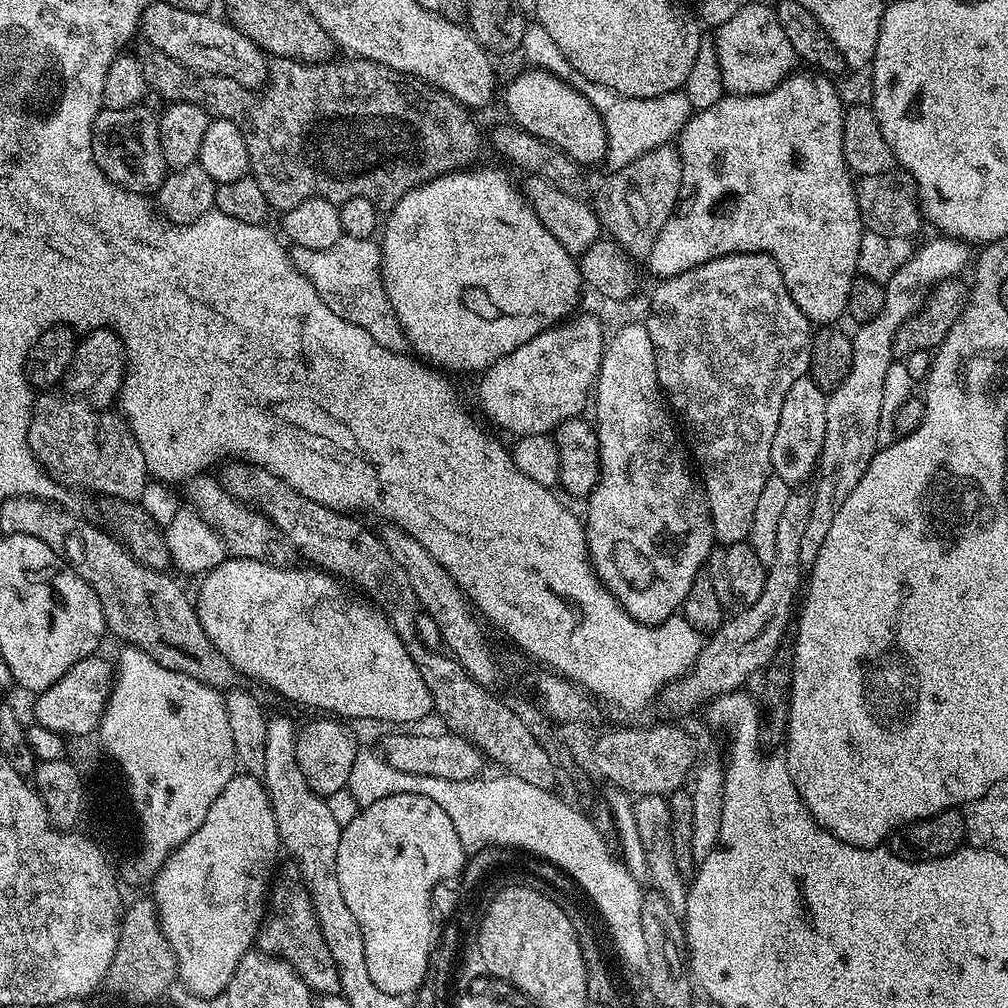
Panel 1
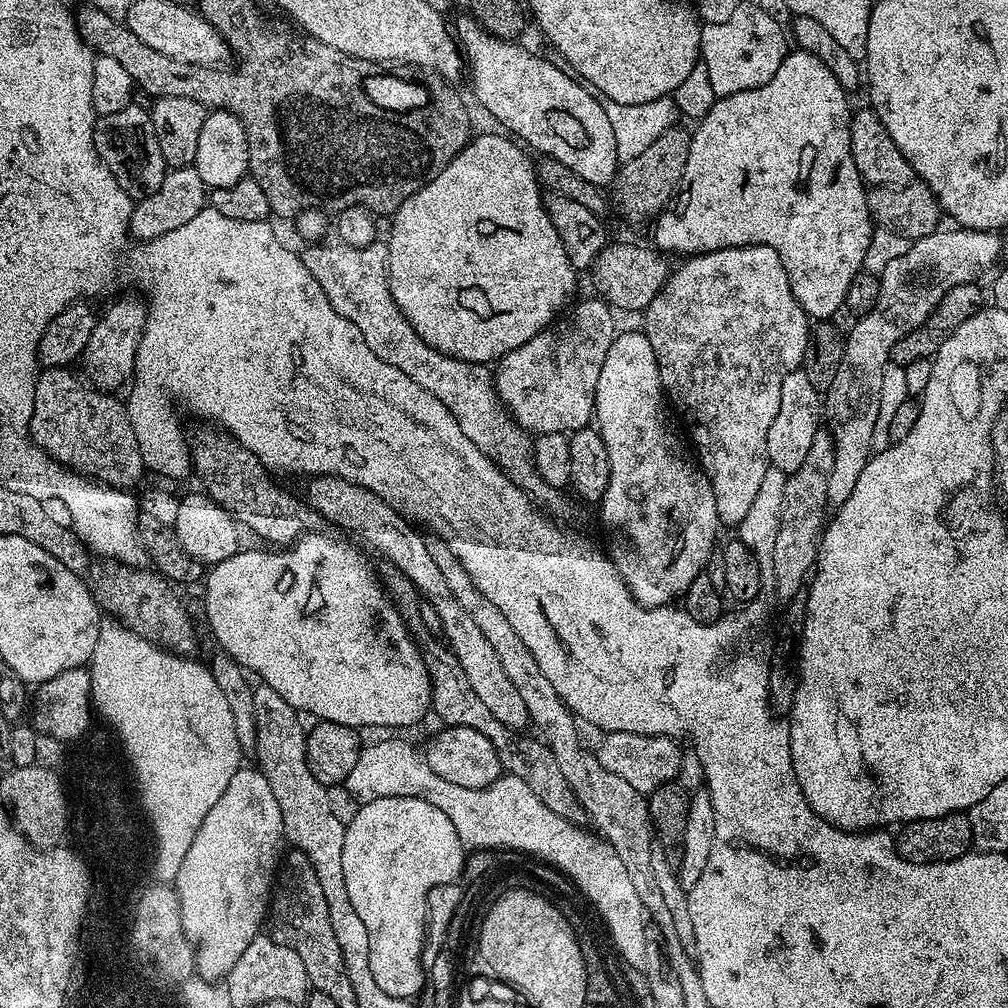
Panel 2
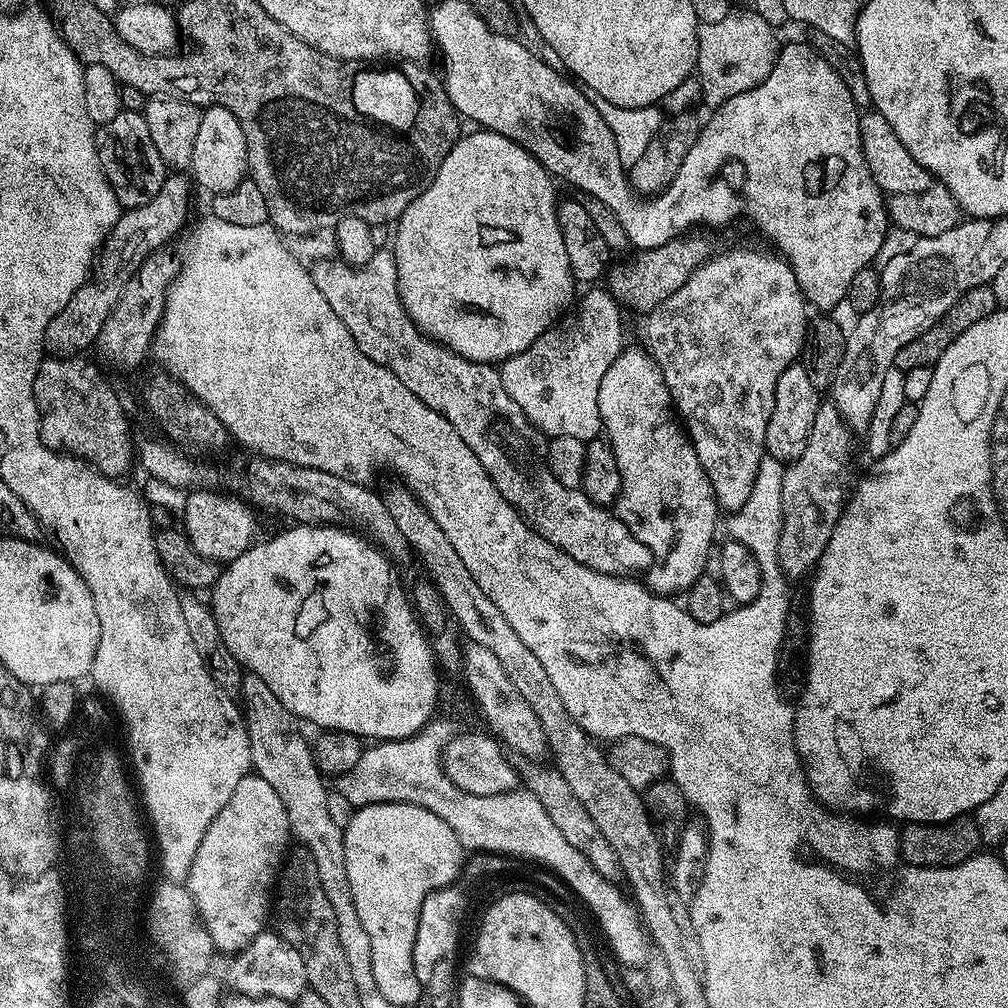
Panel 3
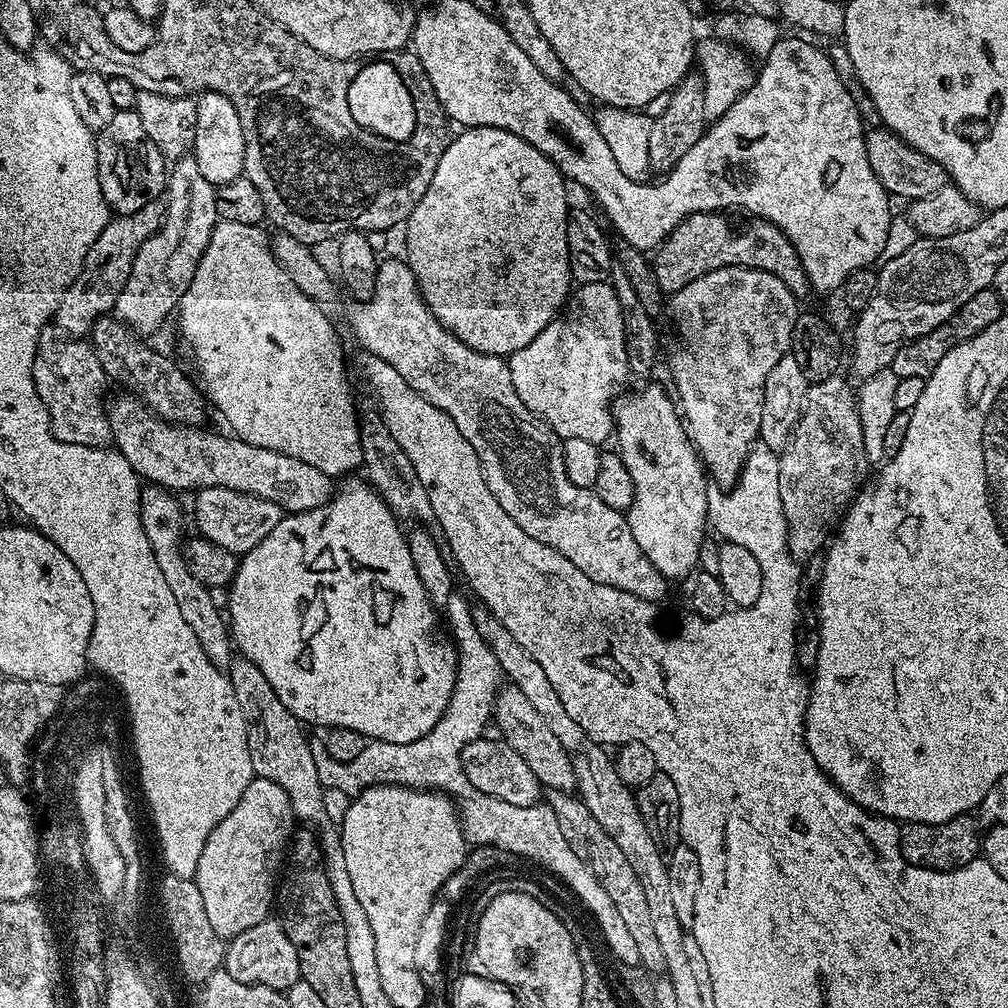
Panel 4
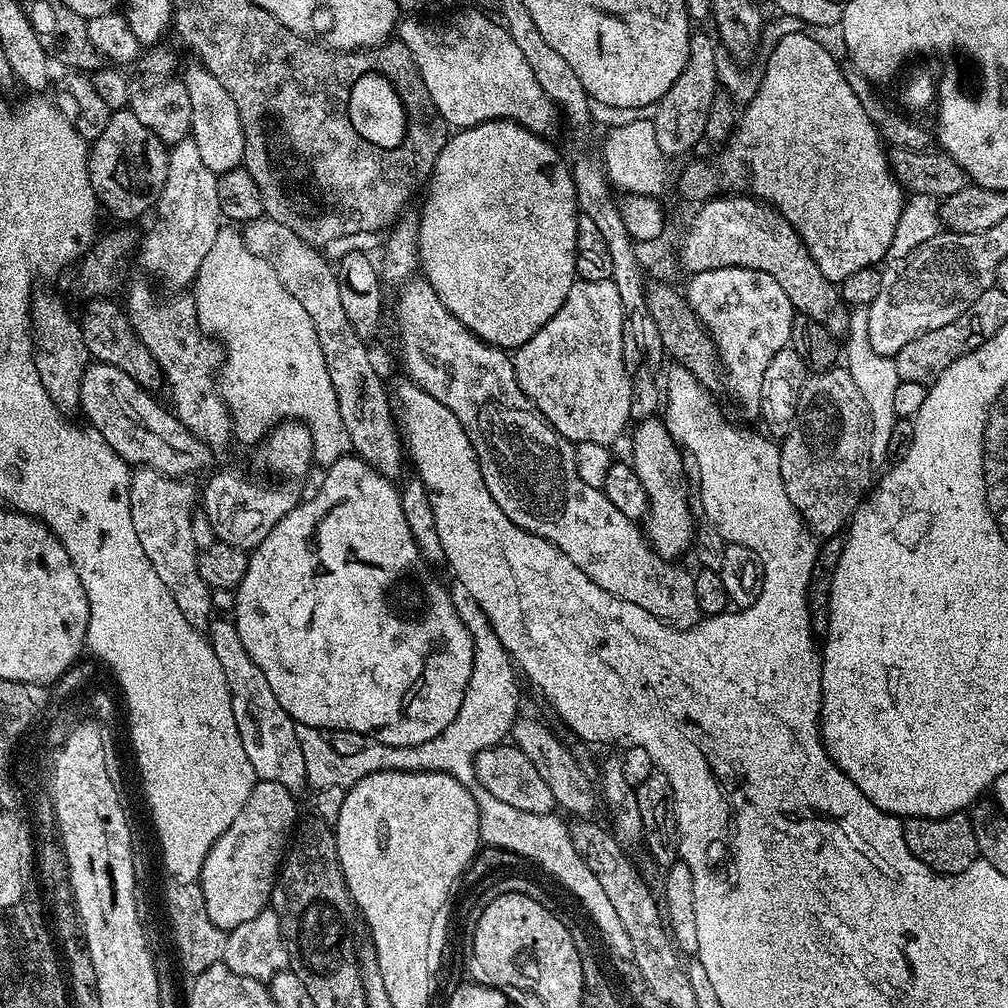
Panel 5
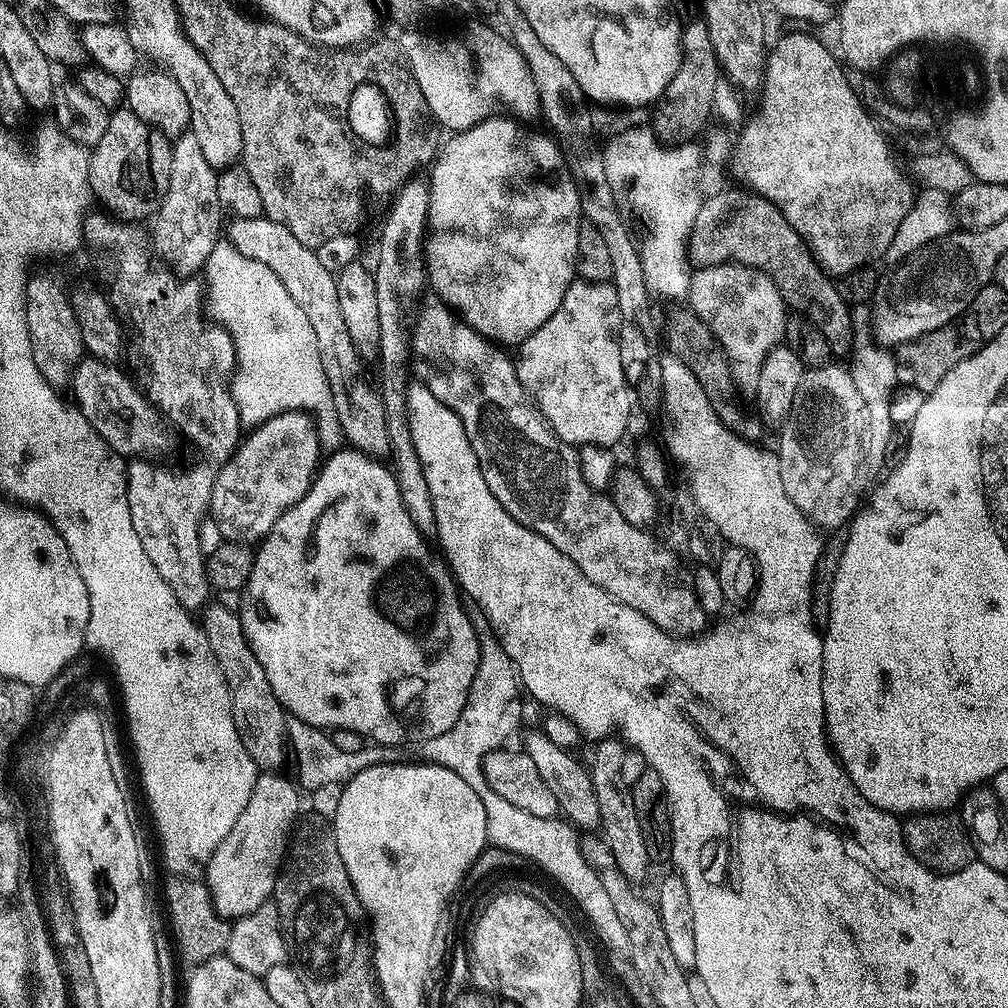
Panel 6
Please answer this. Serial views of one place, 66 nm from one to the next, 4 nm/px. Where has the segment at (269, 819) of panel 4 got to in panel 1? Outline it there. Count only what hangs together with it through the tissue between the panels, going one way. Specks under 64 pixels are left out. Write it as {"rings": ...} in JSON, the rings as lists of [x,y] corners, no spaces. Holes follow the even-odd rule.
{"rings":[[[237,774],[226,782],[226,790],[214,798],[214,806],[206,810],[202,826],[168,855],[156,879],[151,881],[150,896],[156,902],[160,929],[174,950],[179,983],[194,995],[221,995],[238,962],[255,945],[268,903],[268,889],[278,864],[276,855],[281,852],[278,826],[263,779],[256,774]]]}

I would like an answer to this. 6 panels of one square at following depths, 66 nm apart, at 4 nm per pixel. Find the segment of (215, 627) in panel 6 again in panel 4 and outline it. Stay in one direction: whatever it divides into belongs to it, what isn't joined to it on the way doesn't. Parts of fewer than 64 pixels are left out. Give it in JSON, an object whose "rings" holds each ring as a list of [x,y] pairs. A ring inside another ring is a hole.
{"rings":[[[239,654],[233,655],[230,666],[226,669],[226,675],[230,686],[234,686],[234,698],[238,698],[238,707],[242,709],[242,718],[246,718],[253,773],[270,782],[278,782],[278,786],[282,786],[282,790],[286,790],[286,798],[290,798],[290,806],[297,821],[304,823],[305,820],[308,823],[305,825],[308,826],[323,825],[326,821],[326,810],[322,810],[322,794],[325,789],[318,778],[318,766],[314,766],[313,745],[308,744],[307,738],[304,737],[305,725],[296,720],[294,714],[290,714],[290,710],[286,710],[286,706],[282,706],[282,702],[278,702],[278,694],[274,694],[270,682],[266,682],[262,670],[258,670],[258,666],[254,666],[254,662],[250,662]]]}

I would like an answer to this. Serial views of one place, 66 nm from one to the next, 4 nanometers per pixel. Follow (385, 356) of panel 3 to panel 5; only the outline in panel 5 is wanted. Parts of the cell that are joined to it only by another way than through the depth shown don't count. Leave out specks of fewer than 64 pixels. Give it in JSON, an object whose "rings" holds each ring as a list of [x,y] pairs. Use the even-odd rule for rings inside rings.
{"rings":[[[428,280],[409,281],[400,290],[400,297],[396,300],[396,340],[400,343],[400,364],[408,375],[405,377],[430,394],[430,398],[438,398],[438,402],[442,402],[442,406],[462,422],[462,430],[466,438],[470,438],[470,446],[474,446],[486,490],[490,490],[490,498],[498,502],[502,514],[506,514],[514,526],[554,545],[563,556],[570,558],[570,562],[574,562],[574,566],[578,566],[578,570],[582,570],[582,574],[586,574],[586,578],[590,578],[590,582],[594,582],[594,586],[602,586],[602,590],[611,596],[642,606],[646,614],[654,614],[654,618],[671,628],[685,629],[699,624],[702,613],[694,594],[693,573],[657,554],[637,521],[626,518],[626,514],[622,514],[622,510],[618,510],[601,489],[582,482],[576,470],[575,447],[561,438],[544,415],[528,401],[528,396],[516,381],[512,356],[505,349],[480,340],[462,326],[442,306]]]}

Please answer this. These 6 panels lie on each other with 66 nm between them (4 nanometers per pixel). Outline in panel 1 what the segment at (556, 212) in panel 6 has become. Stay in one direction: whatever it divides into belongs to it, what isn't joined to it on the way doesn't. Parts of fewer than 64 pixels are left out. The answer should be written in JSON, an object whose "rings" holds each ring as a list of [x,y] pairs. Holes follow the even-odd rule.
{"rings":[[[472,166],[467,170],[448,172],[407,192],[387,213],[382,224],[384,240],[379,241],[384,289],[390,298],[390,306],[394,306],[394,314],[398,314],[398,322],[404,331],[405,341],[411,348],[413,346],[417,352],[415,355],[421,361],[437,369],[445,368],[445,370],[440,369],[445,373],[483,373],[484,369],[498,362],[498,358],[506,358],[506,354],[518,350],[518,346],[530,342],[530,338],[542,334],[547,328],[555,328],[557,324],[569,319],[577,311],[576,303],[580,300],[580,288],[582,289],[577,257],[571,256],[566,246],[562,246],[562,242],[558,242],[558,238],[554,238],[554,234],[550,234],[550,230],[542,226],[542,222],[538,222],[538,214],[534,214],[534,210],[528,205],[528,197],[518,187],[517,181],[515,184],[508,177],[509,169],[480,167]]]}

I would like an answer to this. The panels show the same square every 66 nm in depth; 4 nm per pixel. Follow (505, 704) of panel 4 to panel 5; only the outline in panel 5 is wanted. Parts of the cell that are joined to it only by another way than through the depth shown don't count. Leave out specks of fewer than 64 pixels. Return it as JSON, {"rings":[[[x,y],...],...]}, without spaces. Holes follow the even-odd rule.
{"rings":[[[517,719],[511,725],[510,740],[515,747],[530,758],[530,763],[534,765],[534,770],[538,770],[538,775],[550,786],[550,794],[554,794],[556,804],[565,804],[566,810],[577,813],[581,818],[588,818],[593,815],[592,811],[598,804],[598,796],[594,789],[594,782],[584,773],[584,768],[572,757],[572,752],[547,728],[544,724],[539,724],[536,720]]]}

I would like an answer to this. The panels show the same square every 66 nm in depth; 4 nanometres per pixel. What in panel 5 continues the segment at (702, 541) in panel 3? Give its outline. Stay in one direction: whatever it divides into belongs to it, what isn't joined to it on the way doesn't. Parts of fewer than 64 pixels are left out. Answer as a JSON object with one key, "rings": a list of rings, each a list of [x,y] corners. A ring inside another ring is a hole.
{"rings":[[[644,418],[639,421],[632,432],[632,457],[630,463],[638,474],[638,482],[642,482],[642,490],[646,492],[648,499],[648,511],[642,528],[646,533],[646,539],[652,545],[652,549],[665,558],[680,558],[684,551],[689,551],[694,540],[694,527],[692,528],[692,512],[688,509],[688,480],[684,477],[684,460],[681,449],[672,441],[668,428],[663,419]]]}

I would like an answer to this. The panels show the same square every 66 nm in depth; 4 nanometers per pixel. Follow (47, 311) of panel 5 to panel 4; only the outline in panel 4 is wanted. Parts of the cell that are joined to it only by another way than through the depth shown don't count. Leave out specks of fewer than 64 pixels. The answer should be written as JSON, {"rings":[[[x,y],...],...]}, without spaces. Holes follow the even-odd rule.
{"rings":[[[52,326],[42,328],[34,354],[32,381],[38,398],[42,398],[48,411],[52,435],[59,443],[87,448],[103,448],[112,444],[104,396],[104,391],[110,388],[110,381],[87,339],[66,336]]]}

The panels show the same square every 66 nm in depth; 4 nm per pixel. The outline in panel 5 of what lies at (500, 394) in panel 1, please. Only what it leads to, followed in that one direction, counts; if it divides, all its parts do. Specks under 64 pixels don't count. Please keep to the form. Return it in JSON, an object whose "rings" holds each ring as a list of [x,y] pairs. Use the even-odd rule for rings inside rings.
{"rings":[[[577,278],[566,294],[566,302],[521,348],[515,349],[512,365],[518,386],[528,396],[528,401],[544,415],[552,429],[573,445],[586,442],[615,445],[614,442],[629,427],[632,416],[632,387],[622,358],[622,301],[614,282],[590,282]]]}

